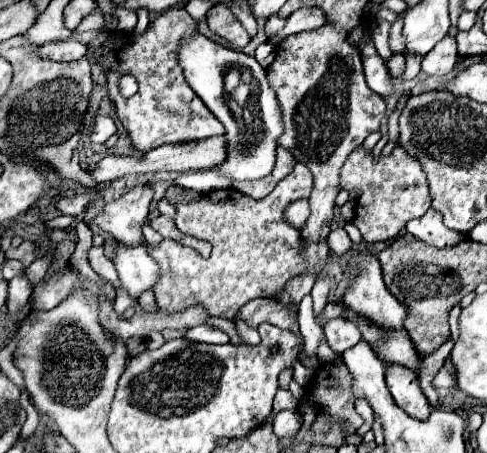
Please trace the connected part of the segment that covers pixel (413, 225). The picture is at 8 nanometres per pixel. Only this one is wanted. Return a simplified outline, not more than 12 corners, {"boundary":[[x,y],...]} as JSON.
{"boundary":[[429,209],[409,221],[407,231],[435,247],[451,247],[467,239],[449,231],[443,215]]}

